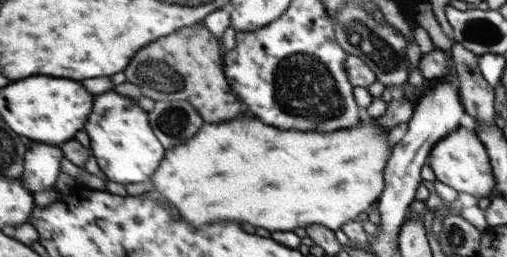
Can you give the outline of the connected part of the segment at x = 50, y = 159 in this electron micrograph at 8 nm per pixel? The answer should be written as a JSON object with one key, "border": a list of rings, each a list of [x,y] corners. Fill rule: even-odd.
{"border":[[[31,141],[25,155],[24,185],[35,193],[44,193],[53,189],[60,175],[60,159],[64,151],[60,146],[48,145],[40,141]]]}

